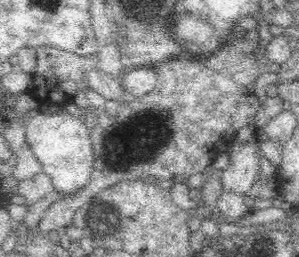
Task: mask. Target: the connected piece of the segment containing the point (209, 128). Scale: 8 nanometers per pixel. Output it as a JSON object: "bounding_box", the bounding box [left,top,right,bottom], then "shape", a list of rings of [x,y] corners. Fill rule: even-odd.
{"bounding_box":[29,27,265,235],"shape":[[[251,27],[245,36],[233,36],[223,48],[227,54],[227,60],[223,58],[221,50],[217,49],[213,54],[202,55],[200,60],[192,58],[180,60],[171,59],[163,61],[154,69],[156,71],[156,84],[147,96],[139,98],[129,98],[117,109],[115,114],[109,115],[104,108],[93,108],[88,106],[80,108],[85,127],[89,129],[89,136],[92,140],[94,152],[94,168],[90,174],[87,184],[78,192],[62,196],[54,202],[45,212],[41,220],[37,222],[35,228],[31,228],[29,234],[39,233],[54,235],[59,227],[72,224],[75,211],[89,199],[94,199],[104,188],[110,187],[125,178],[139,178],[139,176],[151,176],[156,180],[175,181],[187,183],[193,174],[203,174],[204,170],[210,166],[220,154],[222,149],[217,149],[221,144],[219,140],[225,138],[233,132],[233,120],[231,114],[235,106],[231,102],[249,102],[249,125],[253,125],[257,111],[261,102],[253,94],[253,86],[257,76],[265,70],[259,62],[255,51],[259,45],[258,30]]]}

